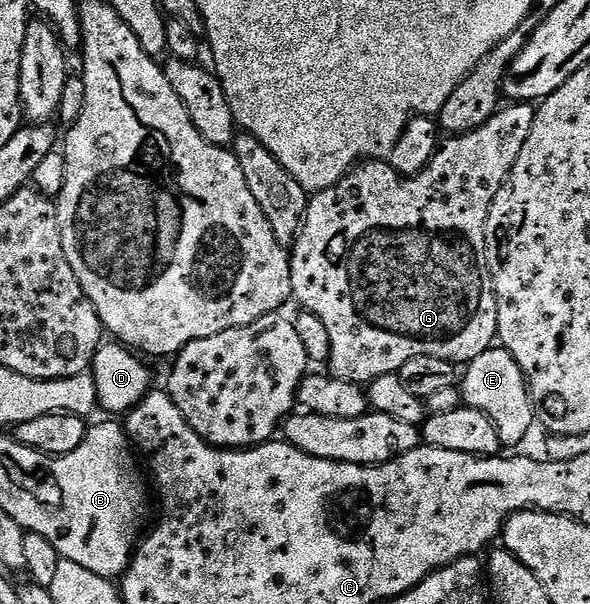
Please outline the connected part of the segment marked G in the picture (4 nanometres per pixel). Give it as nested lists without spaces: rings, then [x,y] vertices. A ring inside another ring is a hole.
[[[510,103],[499,108],[498,112],[492,115],[492,119],[488,119],[488,123],[476,127],[471,133],[460,133],[443,140],[426,168],[409,179],[399,176],[389,160],[367,159],[355,165],[335,185],[317,190],[309,198],[301,229],[289,250],[292,279],[290,291],[293,300],[298,300],[305,312],[314,313],[320,319],[320,323],[328,327],[328,339],[332,339],[328,369],[333,376],[355,383],[369,383],[380,375],[398,373],[404,367],[404,363],[408,363],[408,359],[416,359],[416,355],[436,355],[440,359],[448,359],[455,363],[469,363],[495,344],[498,335],[498,296],[494,294],[494,275],[490,271],[488,260],[486,224],[492,199],[496,199],[512,167],[516,167],[516,159],[520,159],[520,150],[532,132],[535,112],[535,106],[530,103]]]

